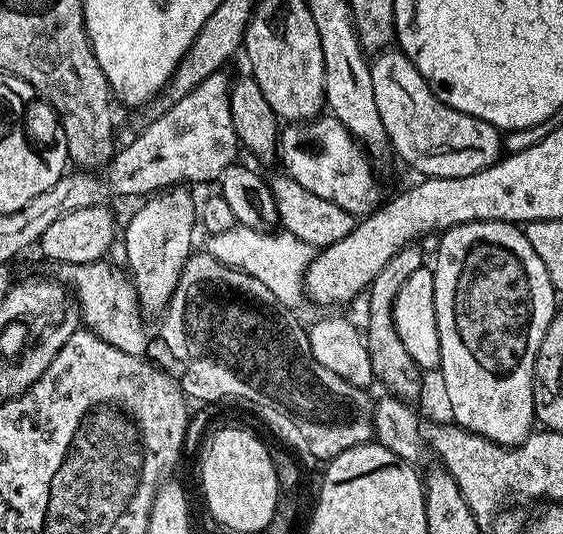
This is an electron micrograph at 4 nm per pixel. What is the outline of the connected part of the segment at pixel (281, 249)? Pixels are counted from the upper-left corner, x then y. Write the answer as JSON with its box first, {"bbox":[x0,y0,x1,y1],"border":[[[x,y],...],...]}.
{"bbox":[204,225,315,309],"border":[[[238,225],[225,233],[211,236],[204,247],[209,255],[223,264],[257,277],[266,289],[270,289],[270,293],[278,297],[279,303],[284,307],[296,309],[306,297],[303,291],[304,271],[315,255],[315,248],[306,245],[288,232],[278,231],[276,235],[268,232],[270,231]]]}

